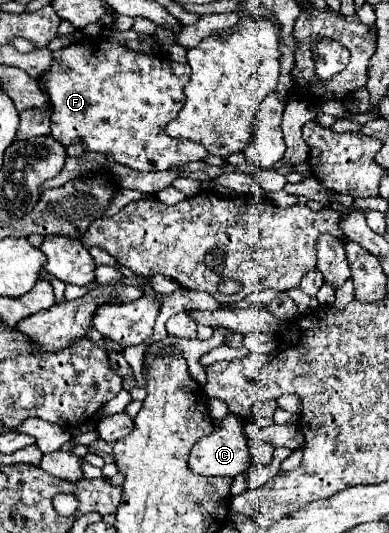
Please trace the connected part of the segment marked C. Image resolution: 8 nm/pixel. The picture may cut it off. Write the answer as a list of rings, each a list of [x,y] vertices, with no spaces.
[[[227,414],[209,436],[203,436],[189,454],[189,466],[201,476],[237,476],[247,470],[247,438],[243,434],[243,420],[235,414]]]

